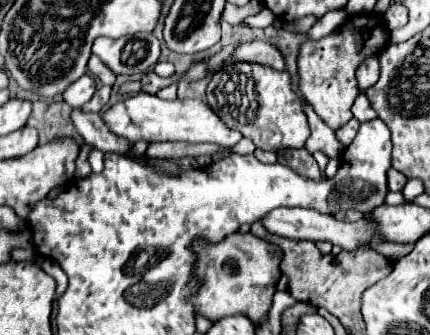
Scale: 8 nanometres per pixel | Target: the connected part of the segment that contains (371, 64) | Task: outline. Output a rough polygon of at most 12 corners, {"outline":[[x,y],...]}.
{"outline":[[370,57],[356,69],[360,91],[378,81],[378,57]]}

